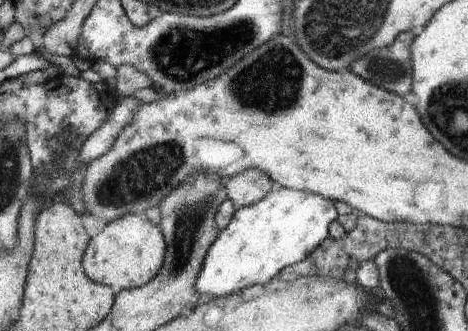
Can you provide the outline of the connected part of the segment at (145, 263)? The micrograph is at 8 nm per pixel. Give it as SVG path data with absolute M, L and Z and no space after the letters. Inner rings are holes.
M127 214L105 222L105 227L98 235L89 240L89 245L82 257L85 275L91 281L109 286L115 292L122 289L138 288L148 284L161 269L166 252L166 243L158 225L153 225L144 215Z

